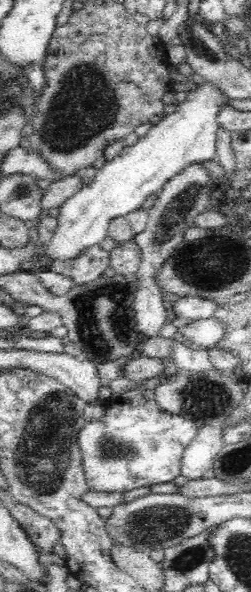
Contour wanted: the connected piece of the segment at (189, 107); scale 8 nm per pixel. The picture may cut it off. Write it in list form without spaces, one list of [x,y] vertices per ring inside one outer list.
[[[210,82],[195,85],[192,89],[183,102],[176,103],[175,112],[165,114],[144,137],[125,147],[113,160],[107,161],[98,169],[92,182],[83,185],[59,207],[58,227],[44,251],[45,260],[50,262],[50,266],[53,266],[53,262],[67,264],[79,258],[85,250],[103,240],[113,220],[144,208],[143,202],[151,201],[149,194],[159,192],[169,179],[175,178],[193,163],[203,163],[217,157],[217,112],[225,102],[226,95]]]

